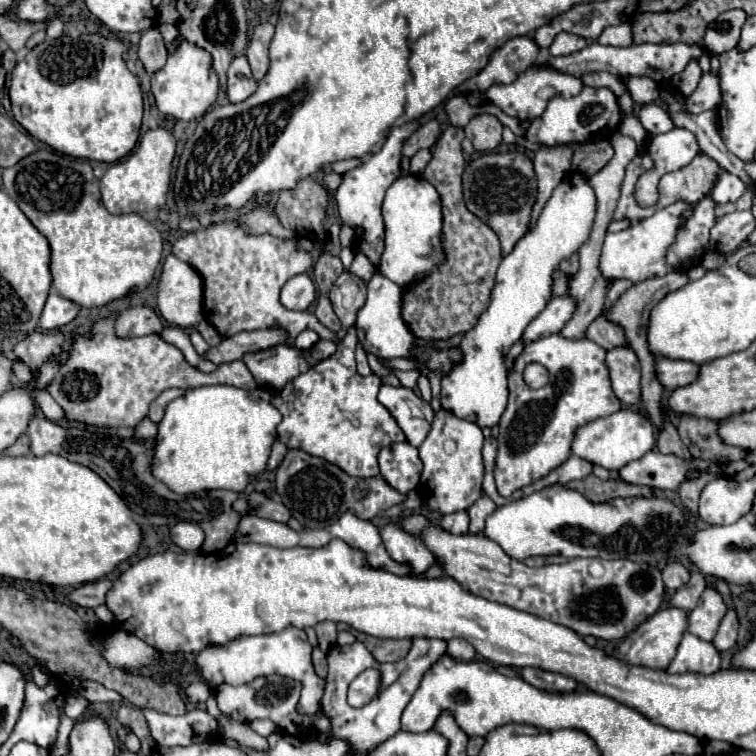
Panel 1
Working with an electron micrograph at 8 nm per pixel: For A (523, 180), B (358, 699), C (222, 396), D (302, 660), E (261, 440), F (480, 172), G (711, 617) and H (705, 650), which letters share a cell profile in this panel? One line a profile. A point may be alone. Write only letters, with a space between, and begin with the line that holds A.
A F
B
C E
D
G
H

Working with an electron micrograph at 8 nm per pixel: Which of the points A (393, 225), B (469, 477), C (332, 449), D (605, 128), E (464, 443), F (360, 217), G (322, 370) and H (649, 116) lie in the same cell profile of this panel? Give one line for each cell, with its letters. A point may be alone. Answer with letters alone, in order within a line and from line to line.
A
B E
C G
D
F
H

